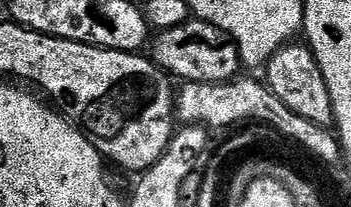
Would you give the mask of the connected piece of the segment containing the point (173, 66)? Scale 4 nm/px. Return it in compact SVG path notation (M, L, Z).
M195 18L182 26L174 26L170 30L160 32L151 41L150 56L169 76L189 84L228 83L235 79L241 73L240 68L242 69L236 40L220 27Z

